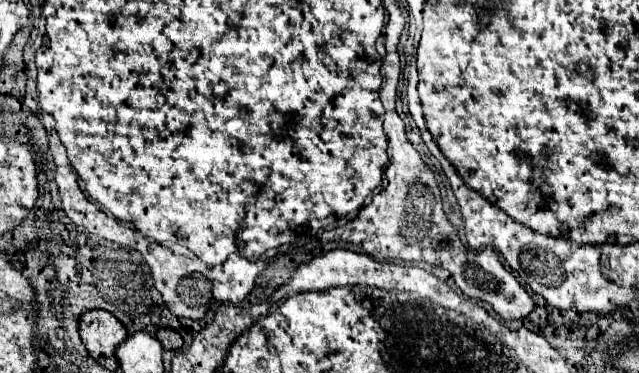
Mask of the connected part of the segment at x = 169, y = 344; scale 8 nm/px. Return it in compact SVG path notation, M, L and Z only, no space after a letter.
M158 328L156 338L160 340L160 344L166 350L178 350L178 348L182 348L182 336L176 330L172 330L172 328Z

